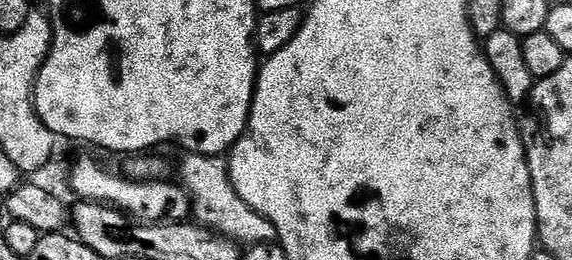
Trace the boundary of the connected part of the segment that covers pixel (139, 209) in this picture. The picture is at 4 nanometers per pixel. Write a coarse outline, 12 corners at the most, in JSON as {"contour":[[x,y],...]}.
{"contour":[[96,158],[72,166],[77,199],[137,222],[182,222],[187,193],[175,181],[136,182]]}

